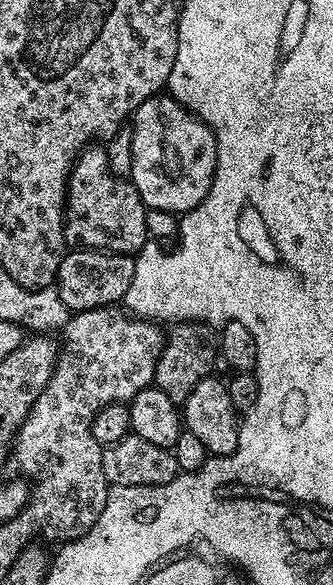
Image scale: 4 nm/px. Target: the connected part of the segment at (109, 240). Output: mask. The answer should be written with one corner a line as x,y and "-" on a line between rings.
92,144
80,151
68,178
64,241
85,250
110,250
135,255
150,240
148,210
136,186
127,177
115,174
103,145

